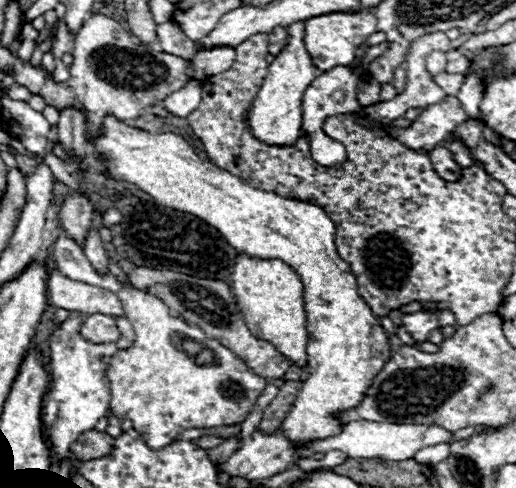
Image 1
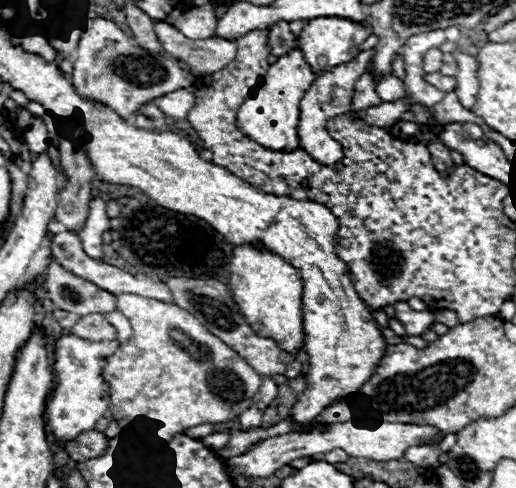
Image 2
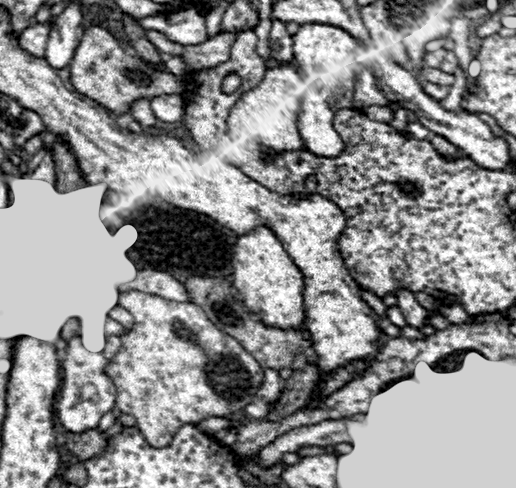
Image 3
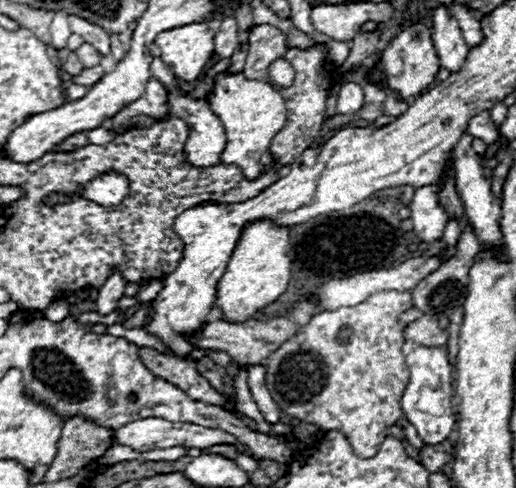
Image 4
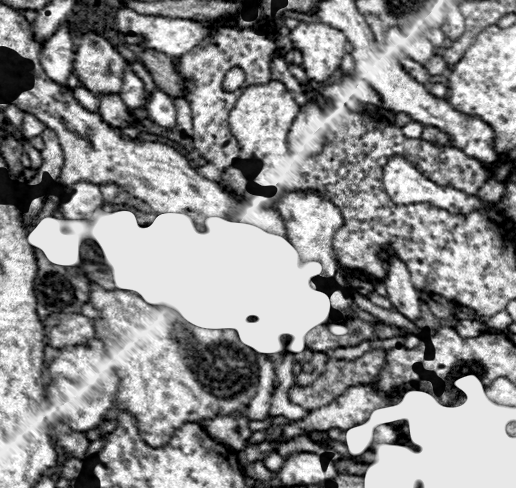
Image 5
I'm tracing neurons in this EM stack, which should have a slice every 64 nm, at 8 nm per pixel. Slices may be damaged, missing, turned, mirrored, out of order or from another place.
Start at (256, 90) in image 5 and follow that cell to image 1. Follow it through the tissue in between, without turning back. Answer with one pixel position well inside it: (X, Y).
(276, 117)

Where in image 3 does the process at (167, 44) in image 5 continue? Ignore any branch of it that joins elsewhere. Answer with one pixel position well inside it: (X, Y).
(188, 29)

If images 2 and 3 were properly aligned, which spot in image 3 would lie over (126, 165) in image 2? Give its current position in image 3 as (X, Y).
(121, 169)

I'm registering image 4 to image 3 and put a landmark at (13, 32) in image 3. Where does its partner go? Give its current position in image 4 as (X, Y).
(497, 27)

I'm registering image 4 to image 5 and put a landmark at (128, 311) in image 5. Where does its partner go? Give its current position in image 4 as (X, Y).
(384, 309)

